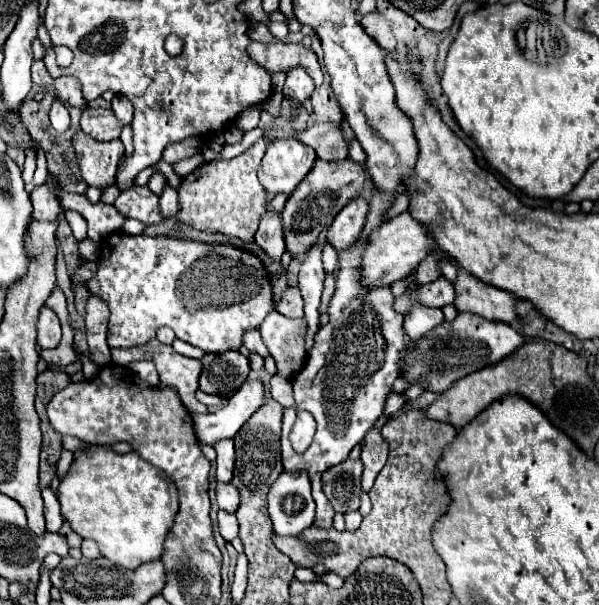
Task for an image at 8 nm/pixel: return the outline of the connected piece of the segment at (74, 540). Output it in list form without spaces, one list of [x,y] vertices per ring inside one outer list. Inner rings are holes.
[[[64,522],[64,524],[62,524],[62,528],[58,530],[58,534],[64,534],[64,538],[68,540],[68,544],[70,544],[70,546],[80,546],[80,544],[82,544],[82,536],[80,536],[80,534],[76,534],[76,532],[70,528],[70,524],[68,524],[68,522]]]

